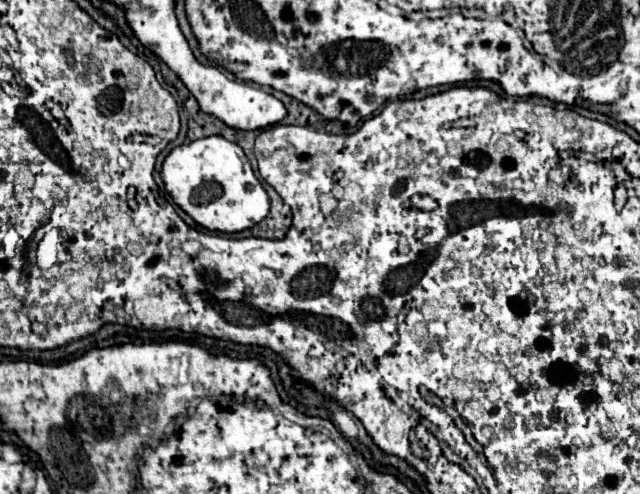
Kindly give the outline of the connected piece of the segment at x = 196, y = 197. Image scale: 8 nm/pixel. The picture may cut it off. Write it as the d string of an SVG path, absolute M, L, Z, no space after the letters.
M210 135L176 147L162 165L162 179L174 203L210 231L238 233L266 219L270 211L270 197L256 179L242 147L222 135Z

